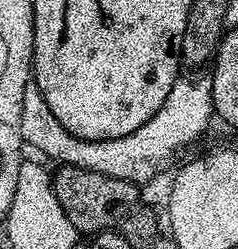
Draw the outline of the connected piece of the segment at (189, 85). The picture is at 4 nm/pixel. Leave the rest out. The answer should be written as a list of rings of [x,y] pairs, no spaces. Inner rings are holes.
[[[183,74],[172,85],[164,105],[160,105],[158,112],[144,125],[140,125],[136,133],[128,133],[128,137],[88,141],[70,135],[68,129],[64,129],[64,125],[60,125],[60,121],[52,117],[52,109],[48,109],[37,85],[31,81],[24,89],[24,105],[20,105],[20,133],[27,148],[35,147],[40,154],[55,159],[55,164],[83,167],[89,171],[104,173],[108,177],[146,185],[170,163],[169,159],[181,147],[186,147],[193,139],[200,138],[205,133],[210,119],[214,118],[211,76]]]

